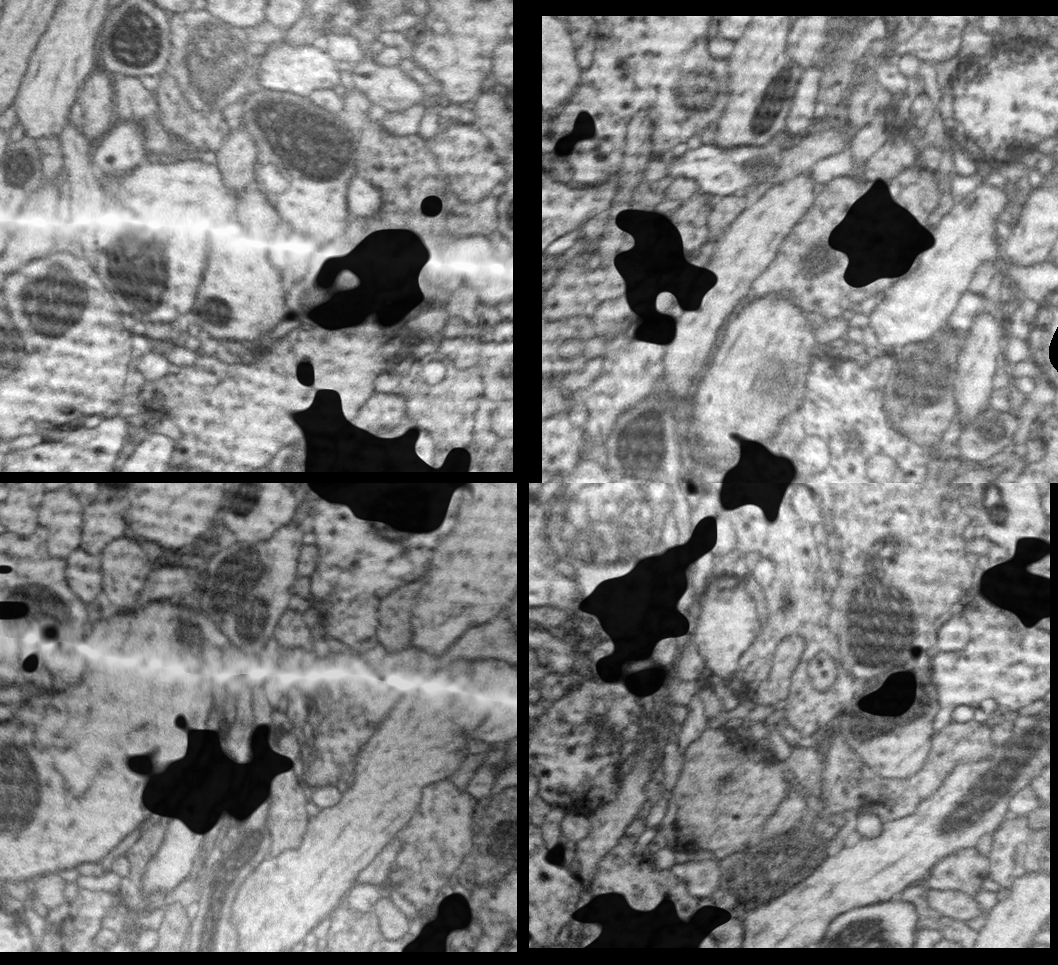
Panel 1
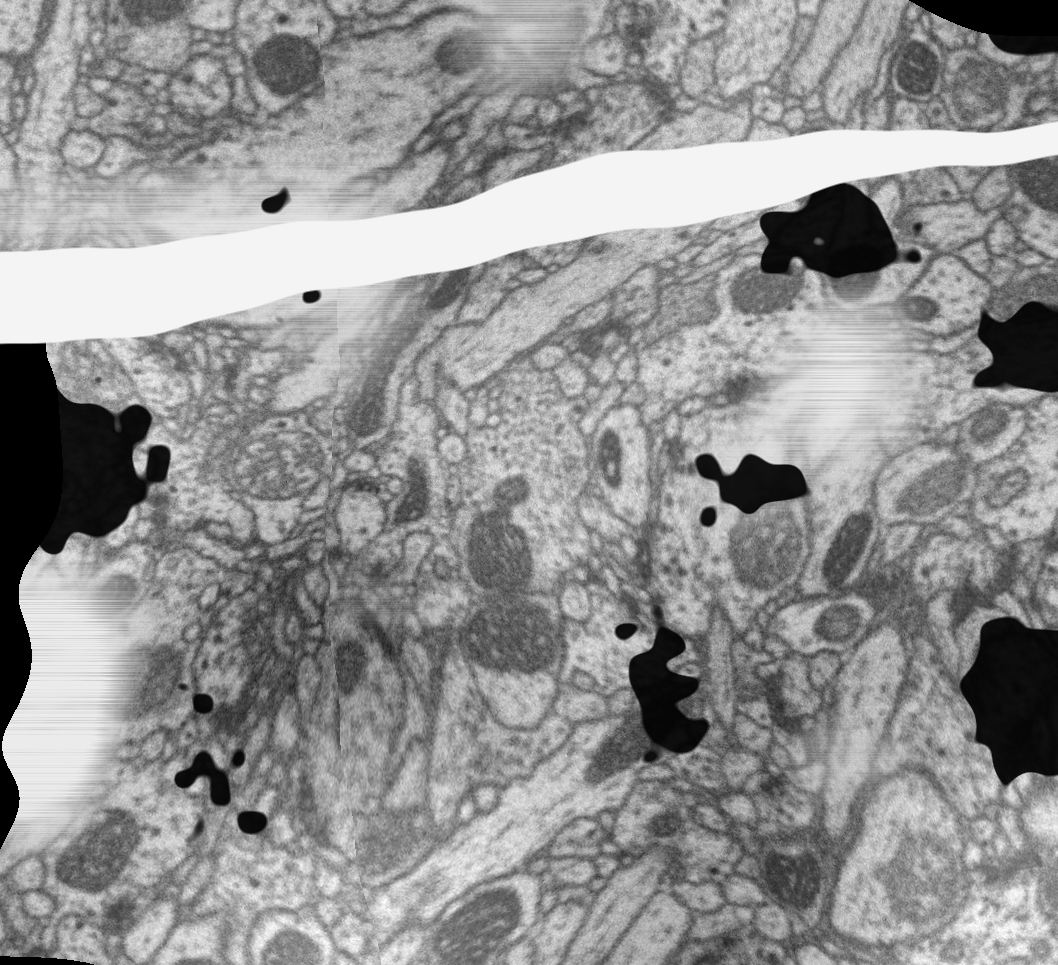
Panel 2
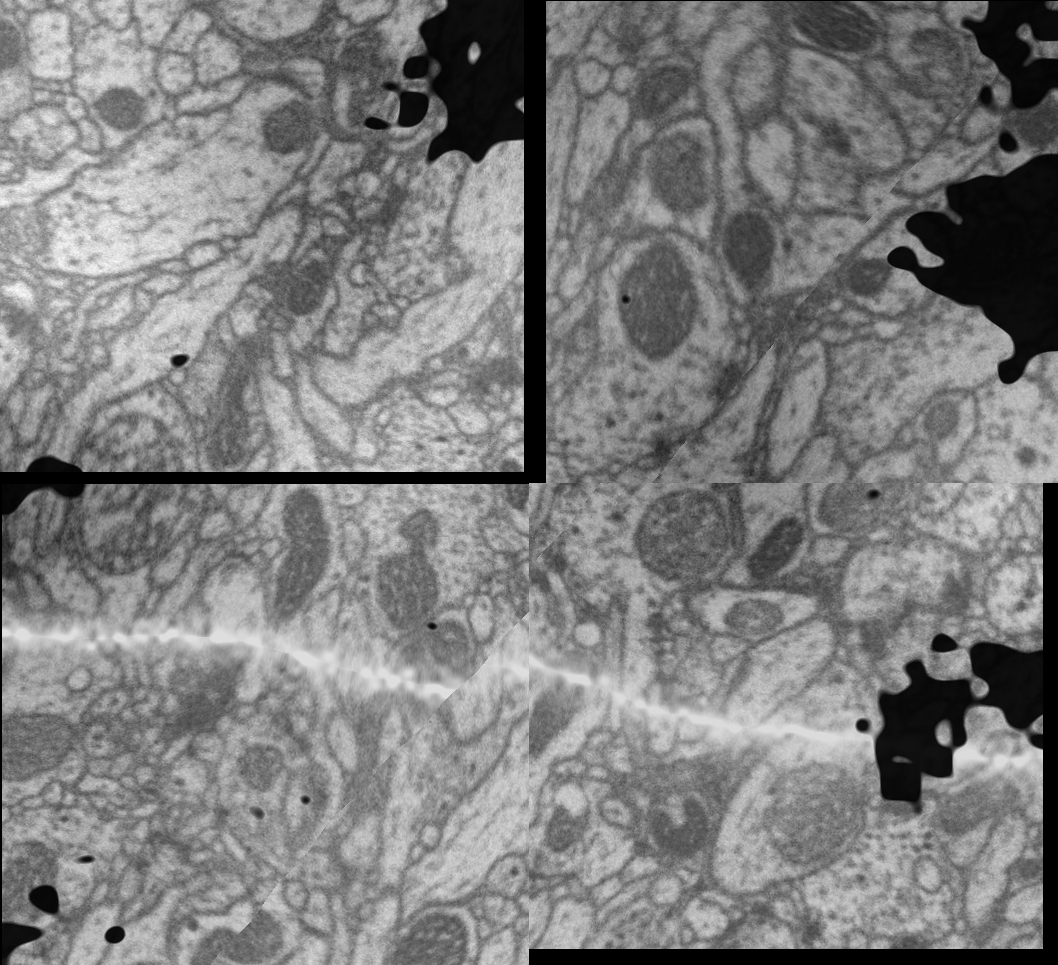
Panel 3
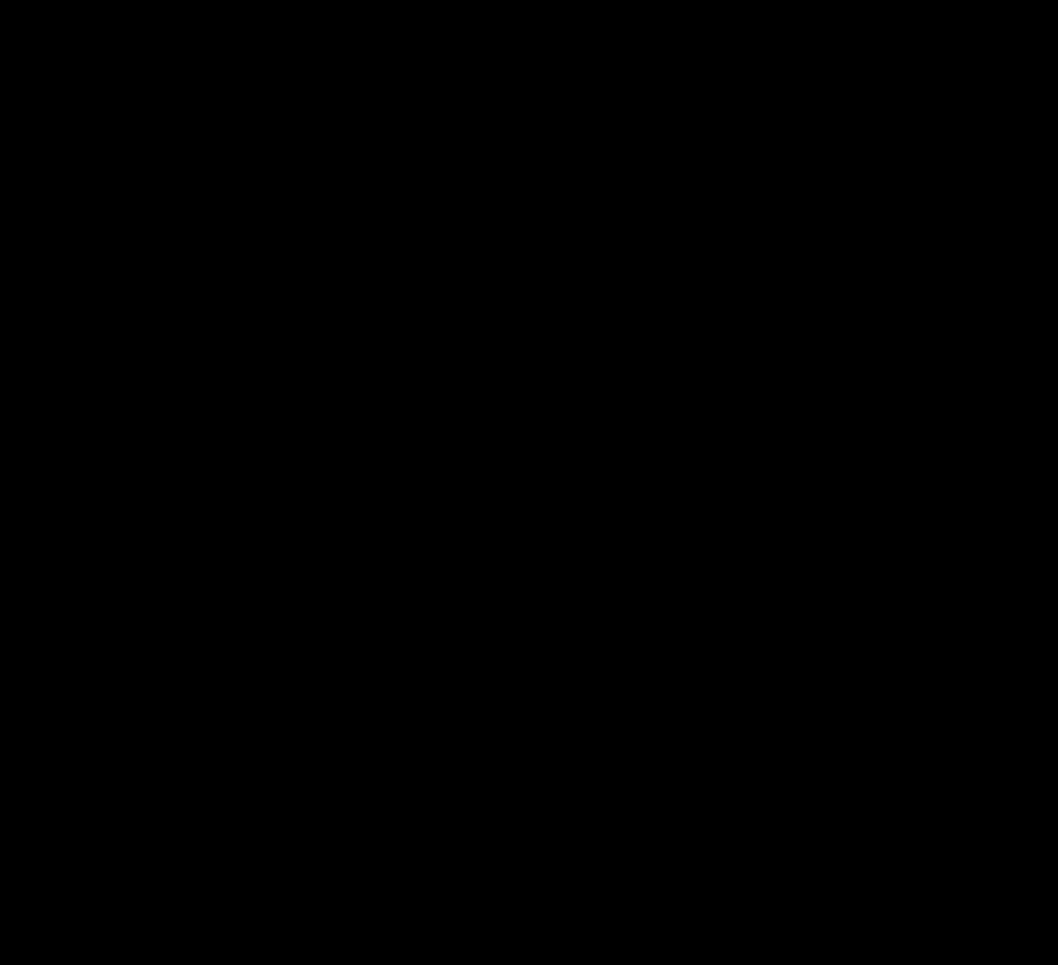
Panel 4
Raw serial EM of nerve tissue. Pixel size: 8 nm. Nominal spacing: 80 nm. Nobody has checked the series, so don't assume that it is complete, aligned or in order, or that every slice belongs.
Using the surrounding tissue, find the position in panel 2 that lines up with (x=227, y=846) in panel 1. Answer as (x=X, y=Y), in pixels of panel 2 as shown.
(x=410, y=310)

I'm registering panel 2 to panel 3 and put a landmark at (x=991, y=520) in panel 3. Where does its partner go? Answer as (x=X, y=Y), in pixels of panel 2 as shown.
(x=1050, y=513)

